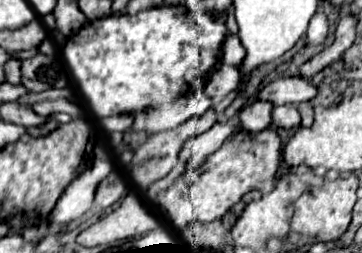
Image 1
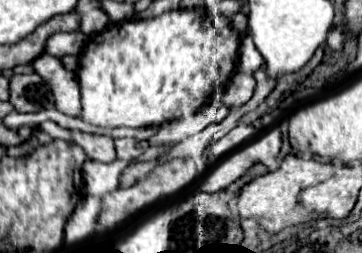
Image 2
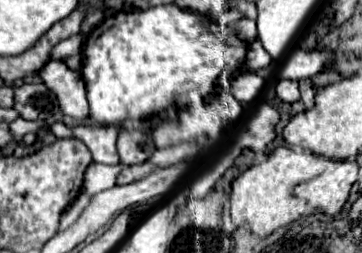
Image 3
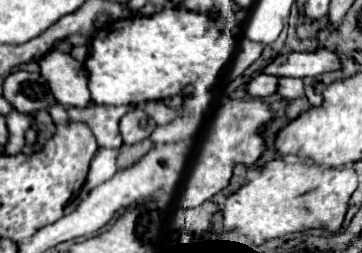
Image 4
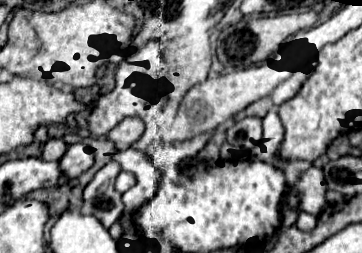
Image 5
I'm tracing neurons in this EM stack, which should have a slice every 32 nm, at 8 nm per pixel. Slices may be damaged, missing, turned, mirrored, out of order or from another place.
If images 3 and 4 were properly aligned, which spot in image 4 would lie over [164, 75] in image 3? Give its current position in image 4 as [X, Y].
[172, 71]

